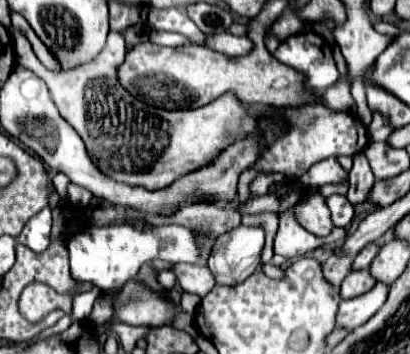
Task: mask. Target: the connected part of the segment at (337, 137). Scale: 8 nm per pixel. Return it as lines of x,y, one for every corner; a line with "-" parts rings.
305,105
299,111
287,111
287,117
291,119
291,129
287,135
283,135
279,141
275,141
263,157
243,175
239,177
239,189
237,189
237,201
245,203
253,199
249,193
249,183
255,179
257,173
283,173
289,179
301,177
313,163
323,161
327,157
339,157
339,155
355,155
367,145
367,133
361,131
361,121
355,113
335,113
329,111
323,105

